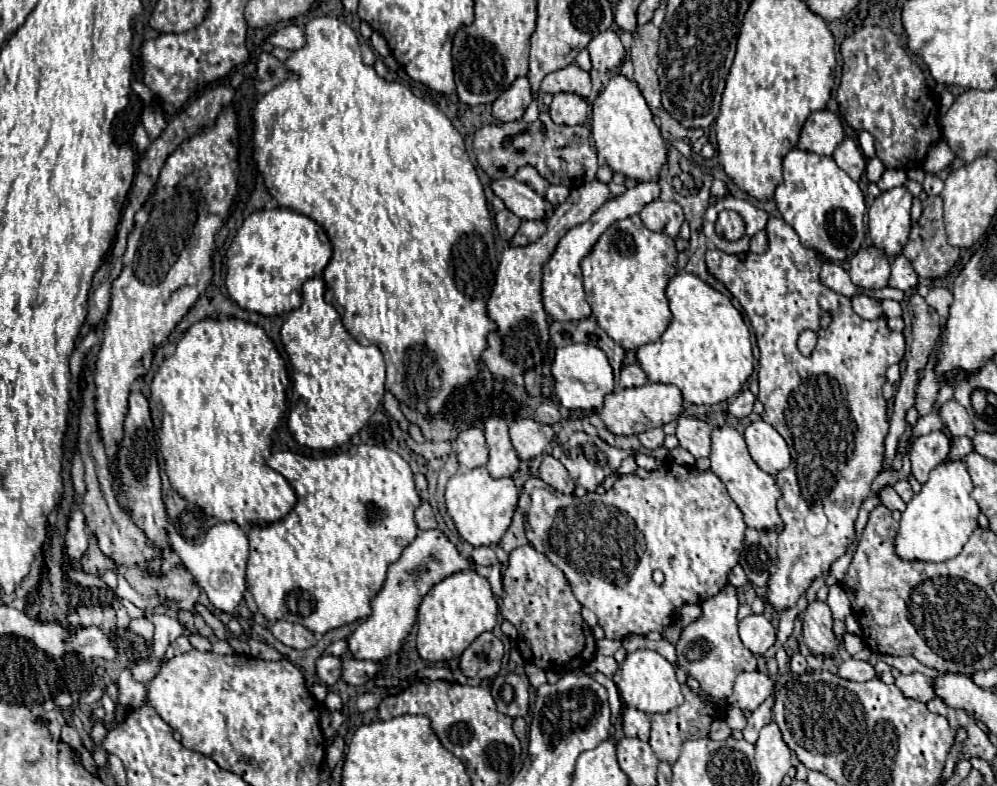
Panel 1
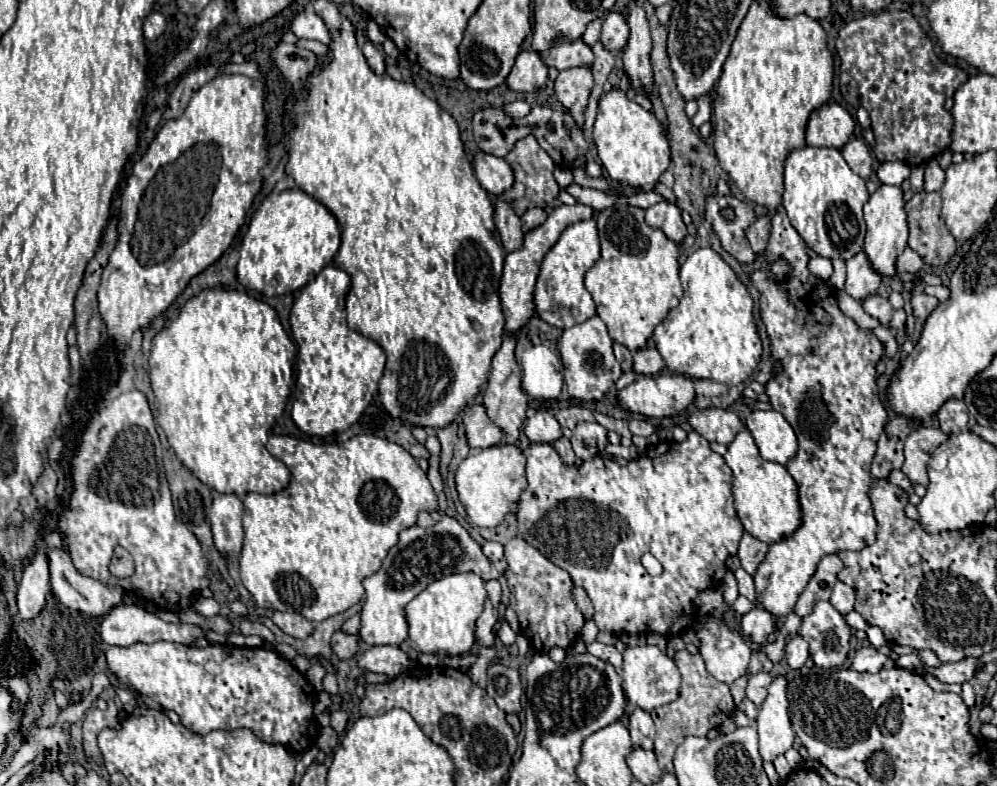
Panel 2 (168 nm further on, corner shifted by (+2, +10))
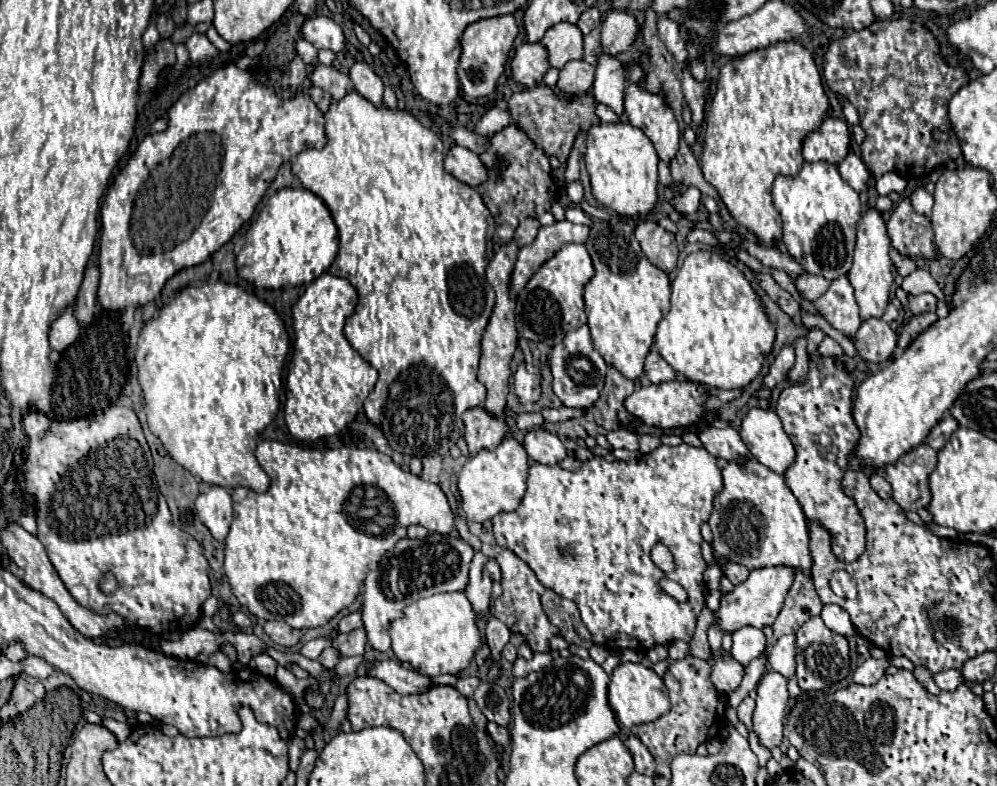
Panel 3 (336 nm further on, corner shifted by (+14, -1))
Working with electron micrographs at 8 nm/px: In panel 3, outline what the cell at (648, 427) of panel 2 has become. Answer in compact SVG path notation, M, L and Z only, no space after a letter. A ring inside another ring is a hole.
M614 430L614 432L608 432L606 434L608 438L608 444L612 448L626 448L626 450L638 450L638 436L630 430Z

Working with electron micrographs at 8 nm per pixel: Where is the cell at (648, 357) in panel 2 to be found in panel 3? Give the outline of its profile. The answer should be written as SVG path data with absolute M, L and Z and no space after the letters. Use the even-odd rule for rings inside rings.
M656 346L652 348L652 352L646 356L646 378L652 384L660 384L666 380L674 380L676 372L672 370L672 366L658 354Z

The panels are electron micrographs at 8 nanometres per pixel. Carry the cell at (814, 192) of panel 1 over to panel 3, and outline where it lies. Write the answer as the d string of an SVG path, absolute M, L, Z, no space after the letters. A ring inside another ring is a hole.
M806 162L796 176L778 176L772 188L774 206L784 222L784 244L790 256L808 272L834 280L848 274L856 244L856 228L862 216L858 192L828 162Z

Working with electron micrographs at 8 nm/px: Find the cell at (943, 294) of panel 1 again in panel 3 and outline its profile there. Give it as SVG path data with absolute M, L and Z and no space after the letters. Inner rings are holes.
M908 294L908 308L912 316L918 316L922 312L936 312L936 304L938 300L934 294L918 294L918 296Z

